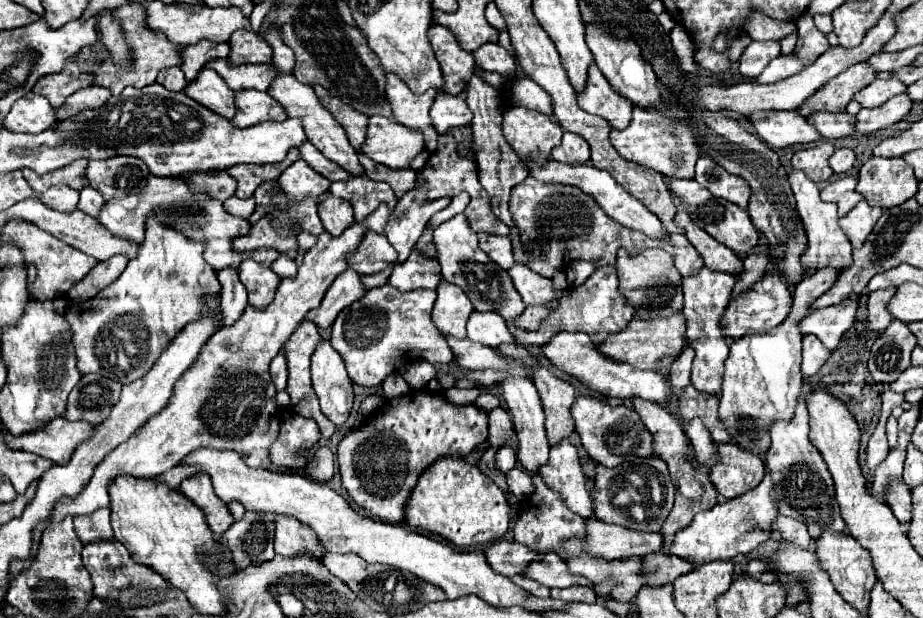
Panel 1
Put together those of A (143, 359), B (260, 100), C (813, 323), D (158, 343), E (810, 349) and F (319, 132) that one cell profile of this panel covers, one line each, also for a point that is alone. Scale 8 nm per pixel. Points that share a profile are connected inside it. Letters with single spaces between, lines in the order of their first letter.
A D
B
C
E
F

